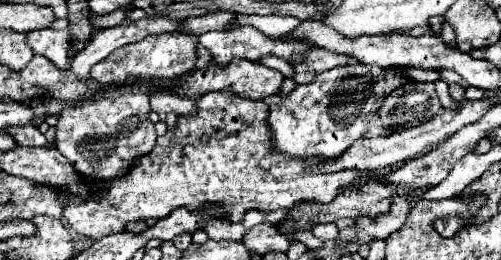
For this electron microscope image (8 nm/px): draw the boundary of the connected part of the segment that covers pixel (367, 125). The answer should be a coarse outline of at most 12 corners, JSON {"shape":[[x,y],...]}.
{"shape":[[330,69],[266,123],[272,151],[332,159],[390,135],[376,109],[402,69]]}

